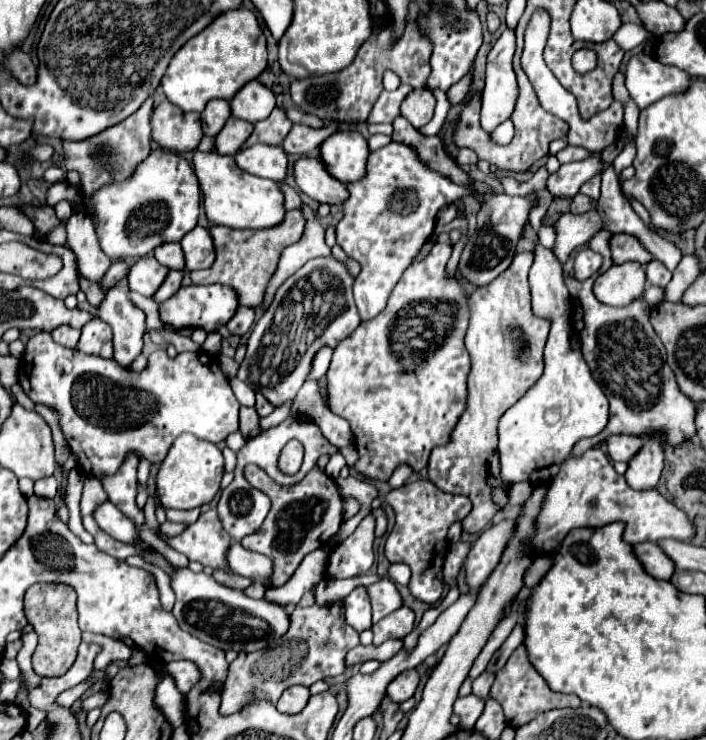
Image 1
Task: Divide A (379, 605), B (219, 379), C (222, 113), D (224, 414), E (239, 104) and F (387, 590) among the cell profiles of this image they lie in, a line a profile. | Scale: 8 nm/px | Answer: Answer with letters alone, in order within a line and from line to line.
A F
B D
C
E

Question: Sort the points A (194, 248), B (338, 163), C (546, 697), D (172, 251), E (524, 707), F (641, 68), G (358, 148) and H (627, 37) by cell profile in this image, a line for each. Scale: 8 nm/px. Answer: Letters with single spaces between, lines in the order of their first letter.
A
B G
C E
D
F
H

